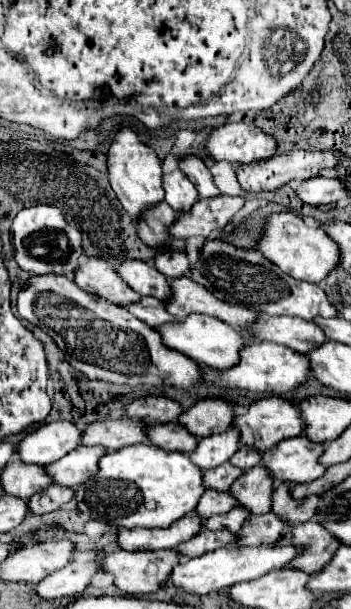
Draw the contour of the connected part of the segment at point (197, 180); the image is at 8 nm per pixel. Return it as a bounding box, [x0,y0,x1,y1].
[180,158,220,198]

